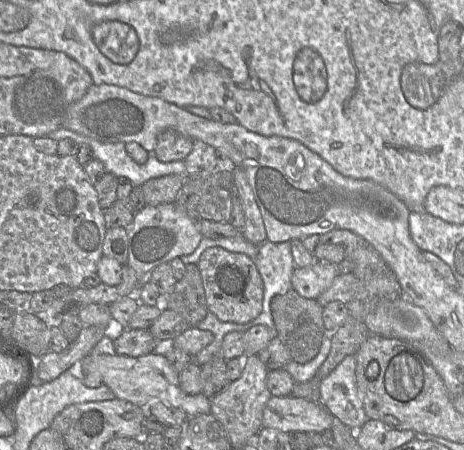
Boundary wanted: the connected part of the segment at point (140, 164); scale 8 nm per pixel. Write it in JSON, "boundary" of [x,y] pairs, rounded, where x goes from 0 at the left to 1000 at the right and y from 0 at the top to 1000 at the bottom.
{"boundary":[[[170,296],[159,313],[190,324],[198,349],[222,362],[228,384],[278,398],[287,416],[328,396],[403,389],[397,356],[345,360],[332,338],[317,338],[295,316],[216,316]]]}

